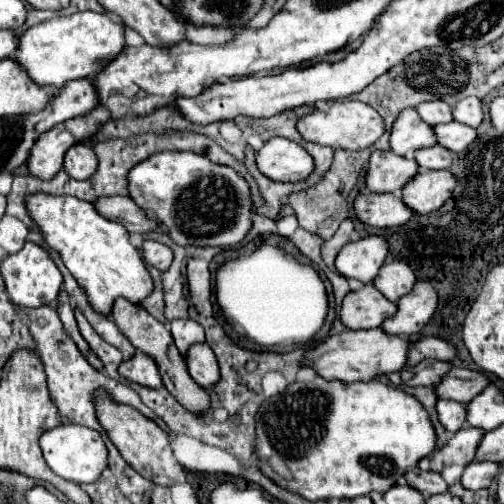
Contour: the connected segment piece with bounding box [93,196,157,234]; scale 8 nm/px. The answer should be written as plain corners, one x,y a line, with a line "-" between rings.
101,196
93,204
101,216
107,216
107,220
115,220
123,224
127,232
145,234
149,230
157,230
157,224
149,220
143,214
143,210
139,210
137,204
129,200
129,196

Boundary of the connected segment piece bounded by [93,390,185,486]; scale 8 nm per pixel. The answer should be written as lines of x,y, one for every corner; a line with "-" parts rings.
97,390
93,394
95,410
97,410
97,420
103,426
103,430
109,434
111,442
117,446
121,456
143,476
153,480
155,484
161,486
171,486
175,482
185,482
185,472
183,466
175,460
173,450
169,446
167,434
149,418
145,418
139,410
115,402
105,390

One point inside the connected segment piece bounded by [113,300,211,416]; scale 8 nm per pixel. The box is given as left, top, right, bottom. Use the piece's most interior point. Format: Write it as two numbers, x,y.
150,336

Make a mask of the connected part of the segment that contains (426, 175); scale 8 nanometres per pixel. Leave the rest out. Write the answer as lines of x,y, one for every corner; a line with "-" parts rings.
421,170
403,188
403,204
415,214
429,214
439,210
455,188
457,180
449,170

